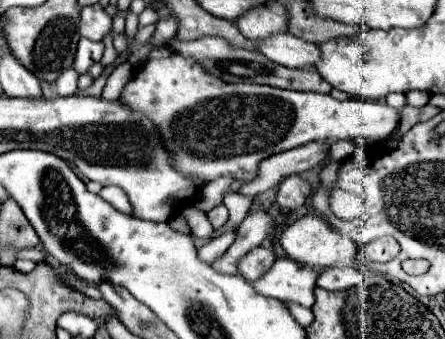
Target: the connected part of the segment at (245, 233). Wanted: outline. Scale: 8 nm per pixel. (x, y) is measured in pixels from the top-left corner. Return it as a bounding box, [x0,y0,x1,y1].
[212,210,274,274]

